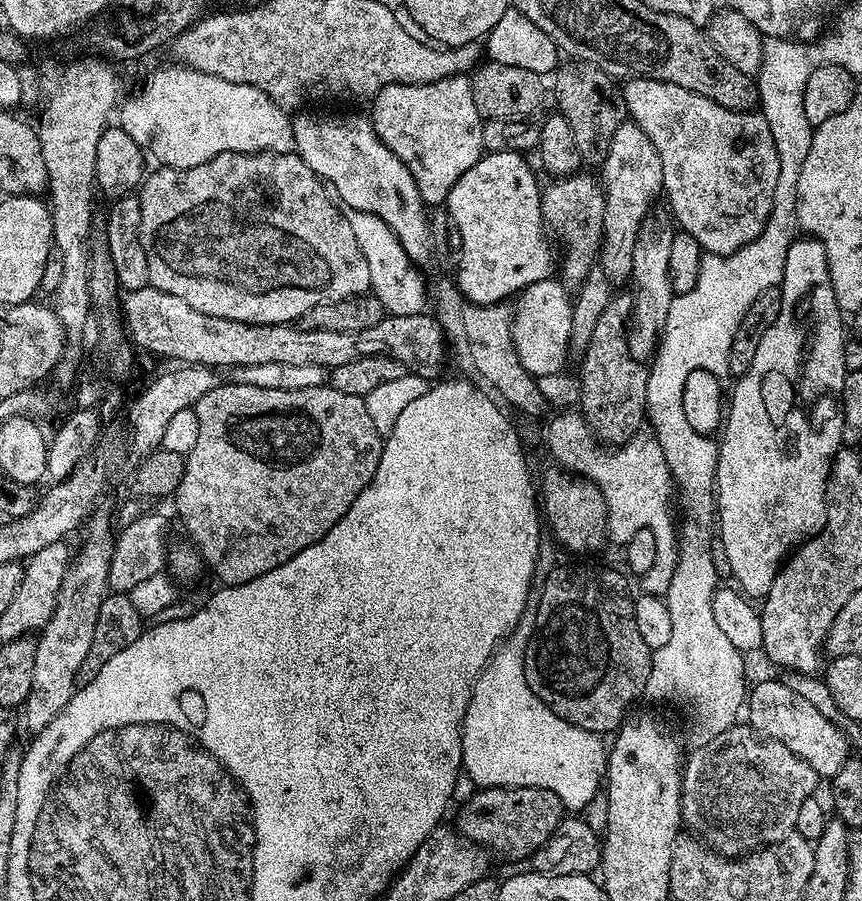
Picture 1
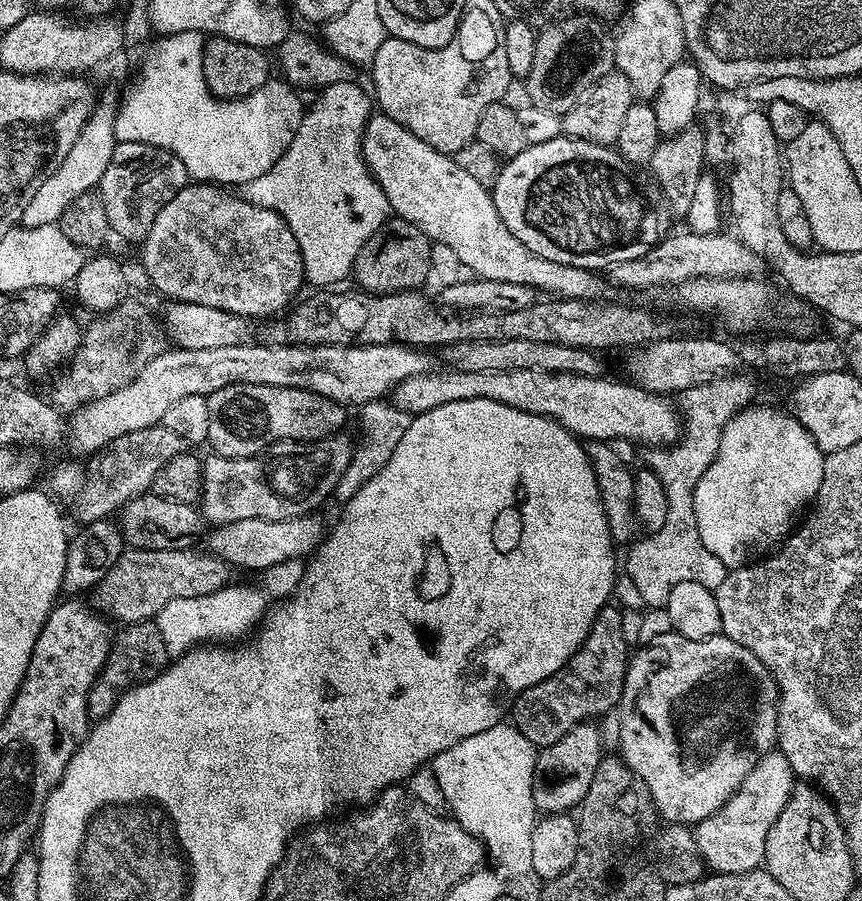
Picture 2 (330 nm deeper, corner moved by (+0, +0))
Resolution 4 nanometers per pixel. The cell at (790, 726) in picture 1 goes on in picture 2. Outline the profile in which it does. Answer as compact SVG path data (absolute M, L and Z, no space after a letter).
M778 750L767 752L761 756L760 761L746 774L742 786L729 800L720 807L710 818L703 820L701 824L695 825L694 835L696 837L696 850L705 865L713 873L721 874L742 874L743 872L753 872L755 868L761 867L764 863L764 851L766 850L766 836L770 828L779 820L784 808L791 797L792 788L798 783L794 775L790 762Z

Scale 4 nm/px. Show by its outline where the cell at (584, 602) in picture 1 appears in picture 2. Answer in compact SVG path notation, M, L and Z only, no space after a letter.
M606 606L597 614L580 649L557 672L530 686L512 704L511 723L537 749L549 748L574 726L603 718L619 705L630 647L624 633L624 616L612 607Z

